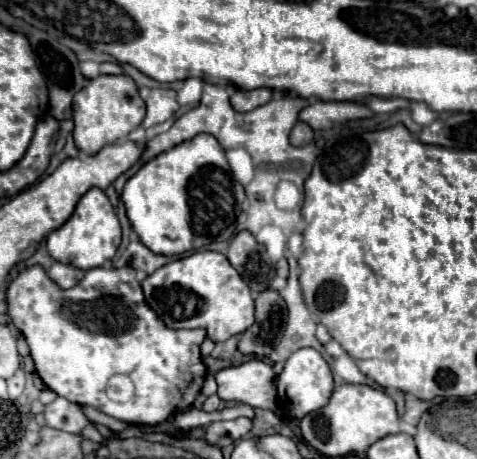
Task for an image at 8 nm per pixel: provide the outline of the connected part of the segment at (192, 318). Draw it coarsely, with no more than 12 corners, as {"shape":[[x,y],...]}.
{"shape":[[220,252],[142,282],[170,328],[224,342],[254,324],[250,288]]}

